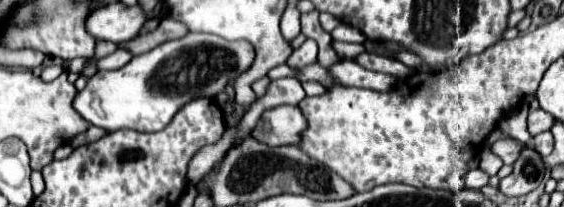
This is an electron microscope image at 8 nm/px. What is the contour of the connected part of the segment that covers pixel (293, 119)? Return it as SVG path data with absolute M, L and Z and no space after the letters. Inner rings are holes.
M280 106L264 112L252 136L268 146L300 144L304 128L308 128L308 120L304 120L300 106Z

